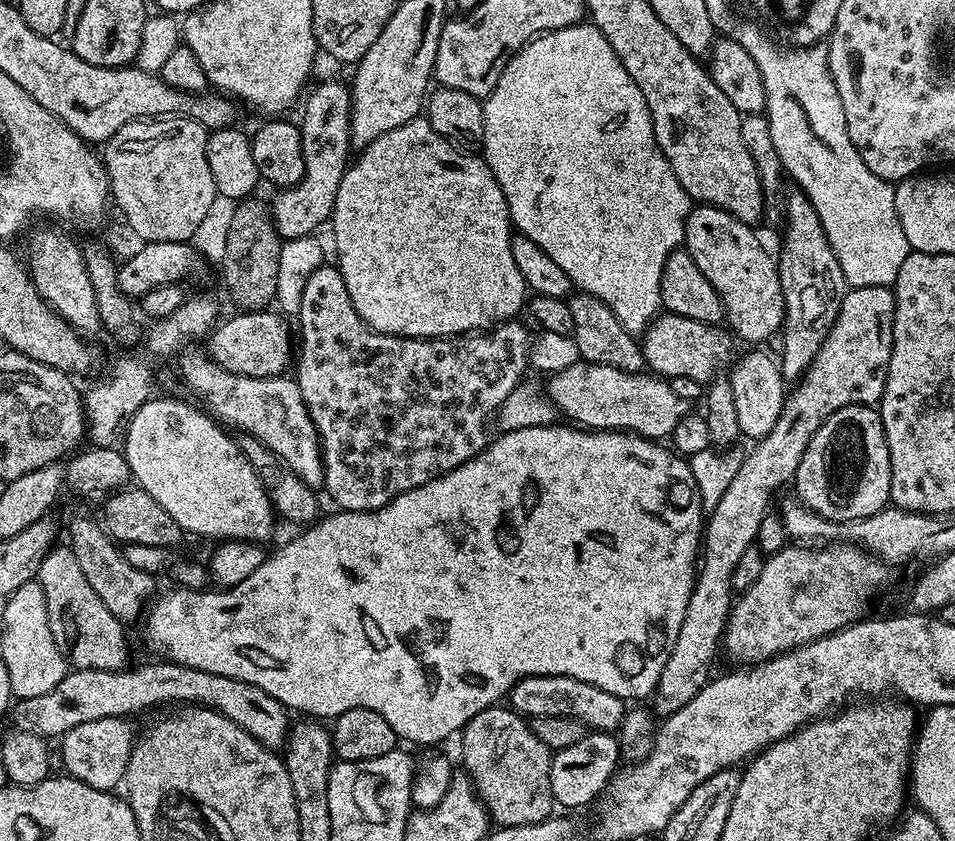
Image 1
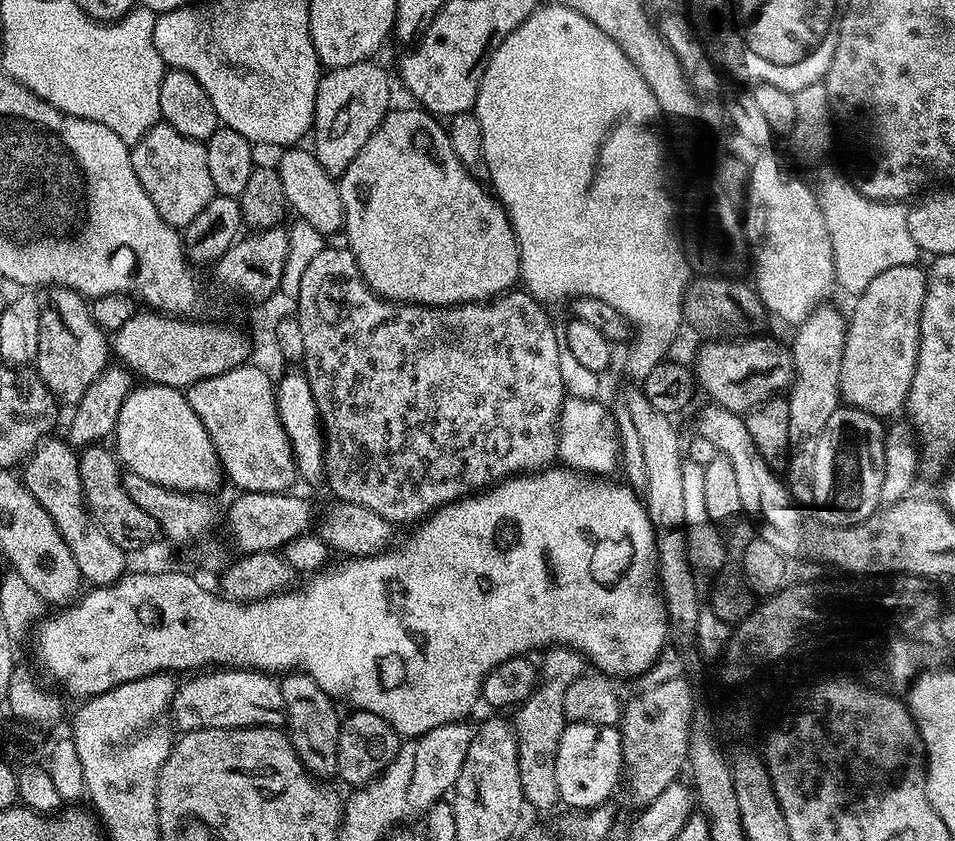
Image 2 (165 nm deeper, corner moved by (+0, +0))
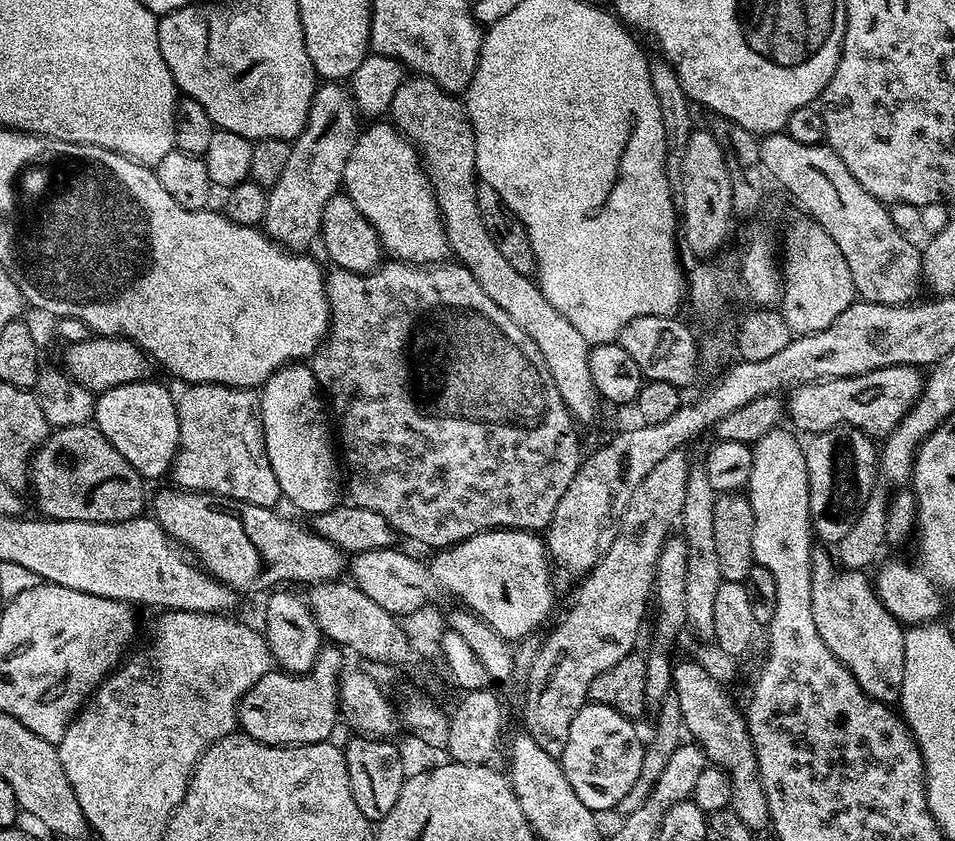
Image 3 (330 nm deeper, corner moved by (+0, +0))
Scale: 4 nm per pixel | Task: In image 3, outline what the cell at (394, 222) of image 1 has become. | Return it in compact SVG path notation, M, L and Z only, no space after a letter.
M372 122L361 131L346 162L343 191L374 226L383 251L400 262L431 266L449 255L448 239L432 183L411 140L391 122Z

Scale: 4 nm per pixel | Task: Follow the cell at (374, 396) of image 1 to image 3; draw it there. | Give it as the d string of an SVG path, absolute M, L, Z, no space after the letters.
M384 262L373 272L351 272L333 267L324 282L328 299L328 335L310 360L323 395L330 401L330 412L338 429L338 448L346 469L346 492L352 495L349 496L351 503L357 508L382 514L401 537L409 536L425 544L429 550L450 548L472 535L496 528L547 529L550 518L554 518L554 506L558 506L562 494L566 494L566 486L570 486L582 463L580 440L576 437L577 421L566 402L562 402L554 378L550 378L542 350L534 346L531 338L511 320L502 306L497 306L487 296L468 268L459 262L448 263L421 266Z

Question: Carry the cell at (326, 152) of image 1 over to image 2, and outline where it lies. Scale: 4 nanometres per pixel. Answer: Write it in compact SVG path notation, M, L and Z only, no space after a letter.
M366 59L354 66L333 68L325 71L320 78L312 119L314 135L311 137L311 147L315 151L318 163L334 178L339 177L340 173L346 170L346 166L350 166L350 162L354 162L354 154L358 154L358 150L366 146L366 138L370 138L370 134L378 130L378 126L390 111L388 103L392 100L392 88L388 85L388 76L378 65L372 63L376 62Z

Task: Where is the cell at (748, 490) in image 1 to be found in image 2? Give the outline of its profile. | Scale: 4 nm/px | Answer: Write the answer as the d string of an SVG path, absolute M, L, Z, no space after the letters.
M919 263L910 266L894 266L894 270L885 270L878 274L866 290L855 297L856 305L852 316L847 317L848 333L842 354L842 374L840 375L840 394L845 405L860 408L877 418L892 416L903 409L908 402L910 382L916 369L918 346L920 345L920 315L922 302L926 298L925 269Z

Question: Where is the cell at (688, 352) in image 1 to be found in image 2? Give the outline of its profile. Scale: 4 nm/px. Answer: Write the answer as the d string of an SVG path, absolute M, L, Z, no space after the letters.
M756 334L751 338L724 338L719 342L708 342L700 352L700 357L694 363L694 380L700 388L704 387L704 392L709 397L711 403L720 407L747 414L762 404L767 404L769 400L779 397L791 385L792 382L792 353L787 347L784 348L776 340L771 340L765 334Z

